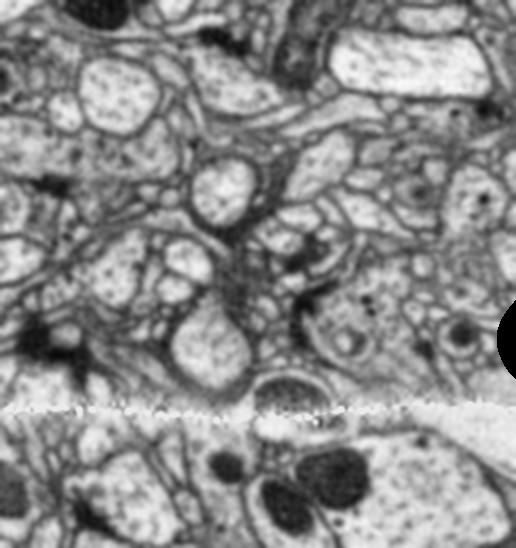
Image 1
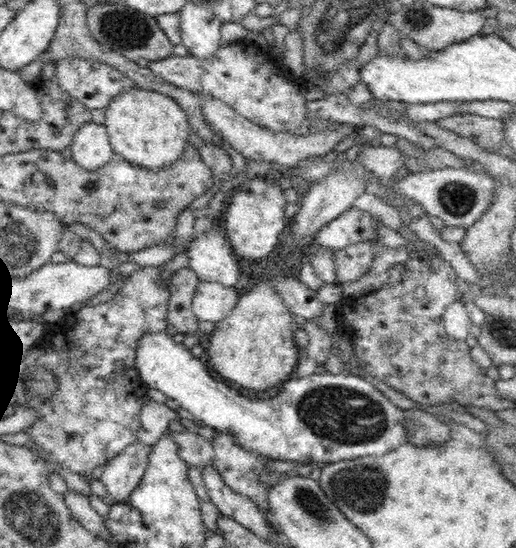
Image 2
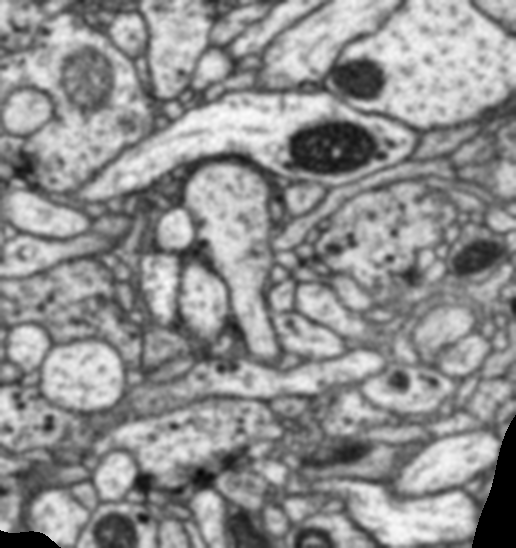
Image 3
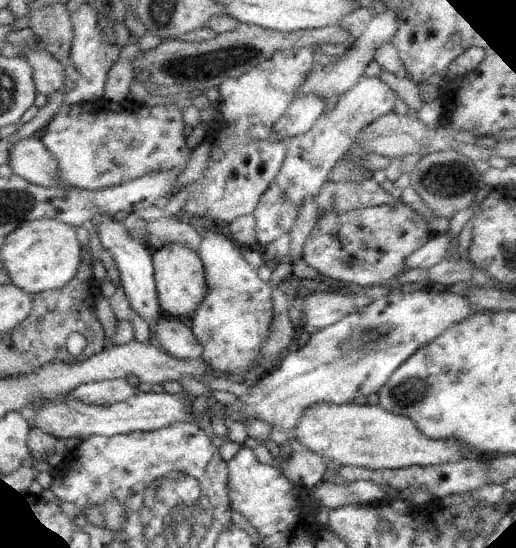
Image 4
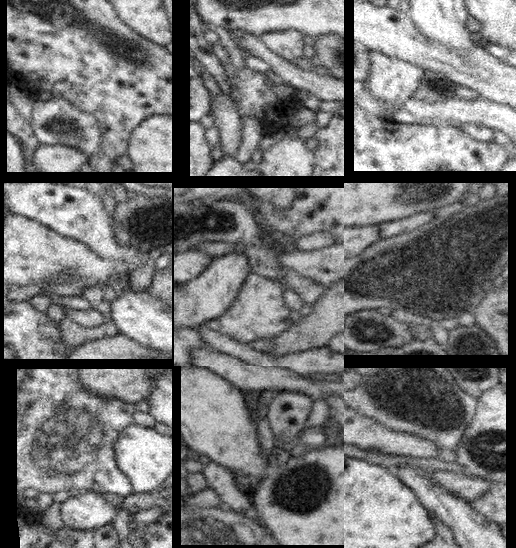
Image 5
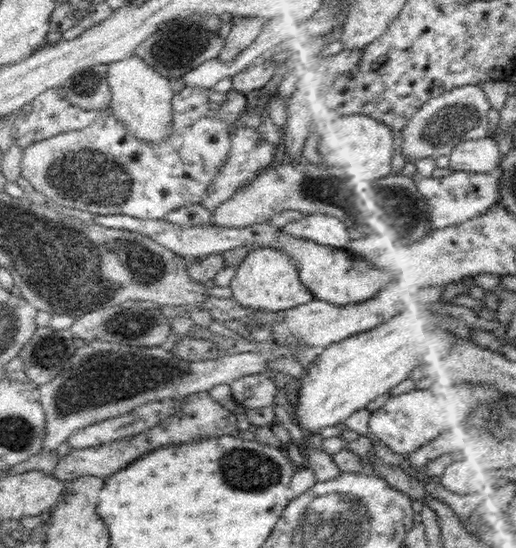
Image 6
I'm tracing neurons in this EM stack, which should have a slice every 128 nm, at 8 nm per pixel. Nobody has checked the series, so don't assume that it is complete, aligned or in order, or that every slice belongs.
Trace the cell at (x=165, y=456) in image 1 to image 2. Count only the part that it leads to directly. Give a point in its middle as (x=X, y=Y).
(x=242, y=510)

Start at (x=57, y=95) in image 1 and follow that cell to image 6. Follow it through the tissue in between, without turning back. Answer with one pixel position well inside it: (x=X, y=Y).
(x=480, y=156)

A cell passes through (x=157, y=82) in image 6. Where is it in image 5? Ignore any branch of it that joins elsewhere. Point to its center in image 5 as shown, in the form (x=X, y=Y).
(x=392, y=81)

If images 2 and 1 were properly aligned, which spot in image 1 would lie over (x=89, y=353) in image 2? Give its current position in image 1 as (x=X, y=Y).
(x=48, y=326)

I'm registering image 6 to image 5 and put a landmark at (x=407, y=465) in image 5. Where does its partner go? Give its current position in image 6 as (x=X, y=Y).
(x=112, y=447)

